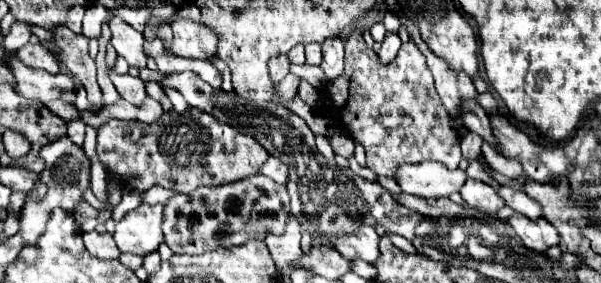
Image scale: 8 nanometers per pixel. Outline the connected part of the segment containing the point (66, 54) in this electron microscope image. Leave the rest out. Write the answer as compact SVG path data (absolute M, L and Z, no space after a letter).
M57 25L55 29L51 29L51 35L53 35L53 43L59 49L61 65L71 77L75 77L85 87L89 99L89 111L99 113L103 107L103 97L95 77L97 73L95 61L91 61L89 53L85 53L89 39L73 31L67 31L65 25Z

